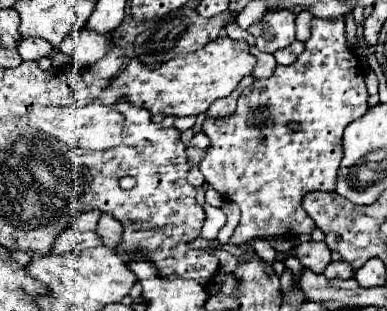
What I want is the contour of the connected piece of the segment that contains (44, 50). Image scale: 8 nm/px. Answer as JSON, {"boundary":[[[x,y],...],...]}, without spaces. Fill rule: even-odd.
{"boundary":[[[22,39],[18,53],[24,61],[38,61],[40,57],[48,57],[52,51],[52,45],[42,39]]]}

